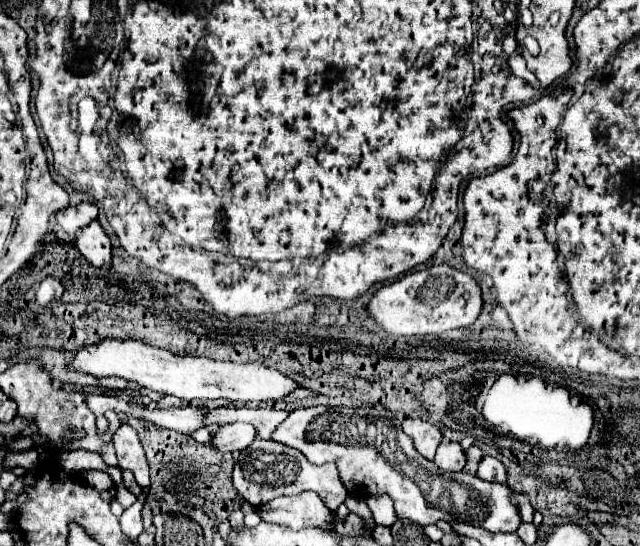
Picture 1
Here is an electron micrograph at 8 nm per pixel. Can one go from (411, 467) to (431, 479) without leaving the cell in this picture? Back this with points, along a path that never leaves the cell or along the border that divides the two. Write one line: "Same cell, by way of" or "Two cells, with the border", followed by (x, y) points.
Same cell, by way of (420, 473)

